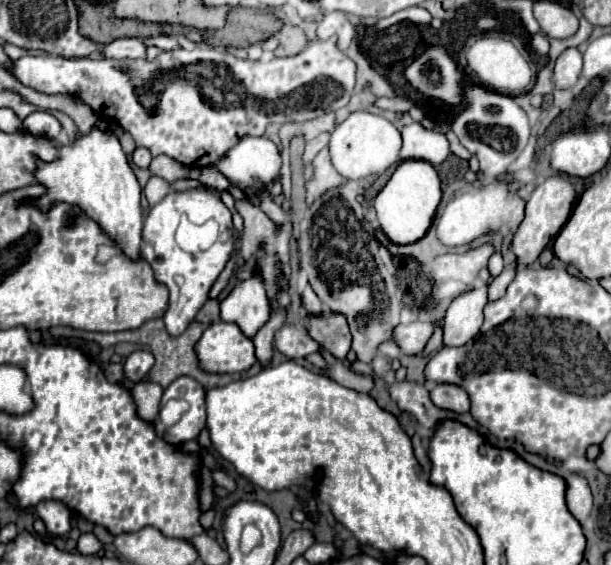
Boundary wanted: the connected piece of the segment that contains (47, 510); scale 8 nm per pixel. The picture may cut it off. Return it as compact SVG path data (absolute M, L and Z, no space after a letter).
M57 500L39 502L35 514L45 522L45 528L51 534L63 536L63 534L67 534L71 530L71 524L69 524L71 512L69 512L69 508L63 502L57 502Z

